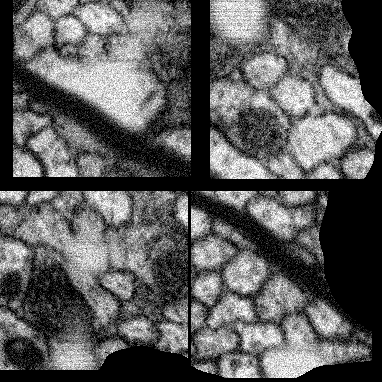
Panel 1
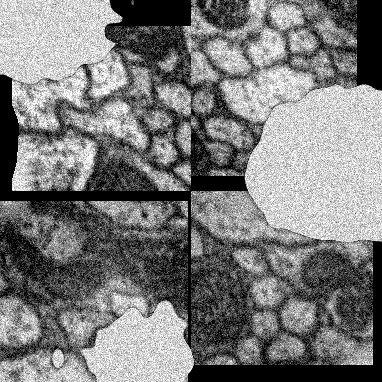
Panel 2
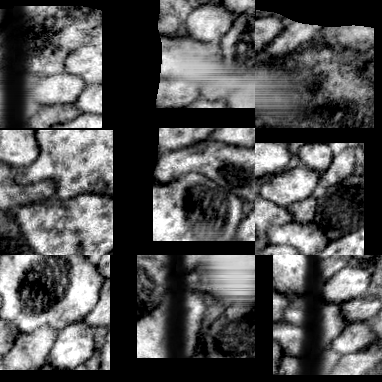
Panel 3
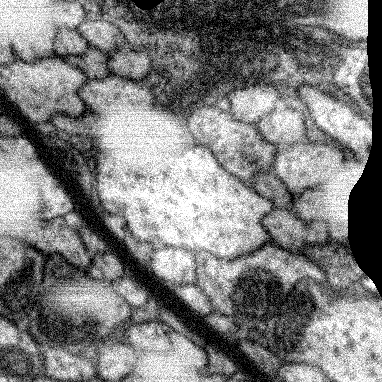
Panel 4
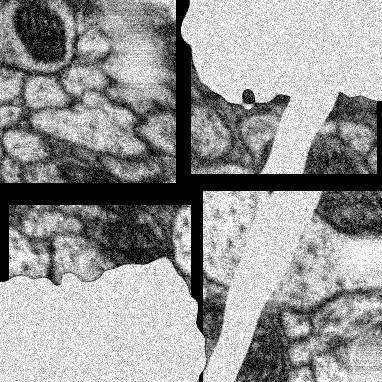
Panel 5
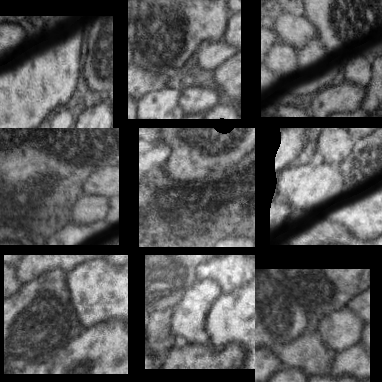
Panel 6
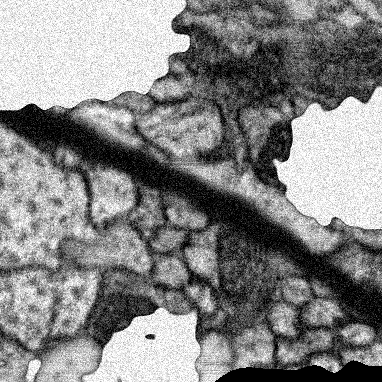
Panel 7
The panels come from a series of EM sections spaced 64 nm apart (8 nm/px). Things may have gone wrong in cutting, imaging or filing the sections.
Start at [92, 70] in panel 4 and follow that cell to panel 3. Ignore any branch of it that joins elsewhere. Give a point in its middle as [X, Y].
[51, 114]

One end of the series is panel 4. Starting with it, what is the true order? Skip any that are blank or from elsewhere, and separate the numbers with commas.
4, 1, 6, 2, 7, 3, 5

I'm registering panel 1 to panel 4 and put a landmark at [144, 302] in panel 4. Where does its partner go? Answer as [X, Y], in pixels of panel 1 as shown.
[125, 290]

